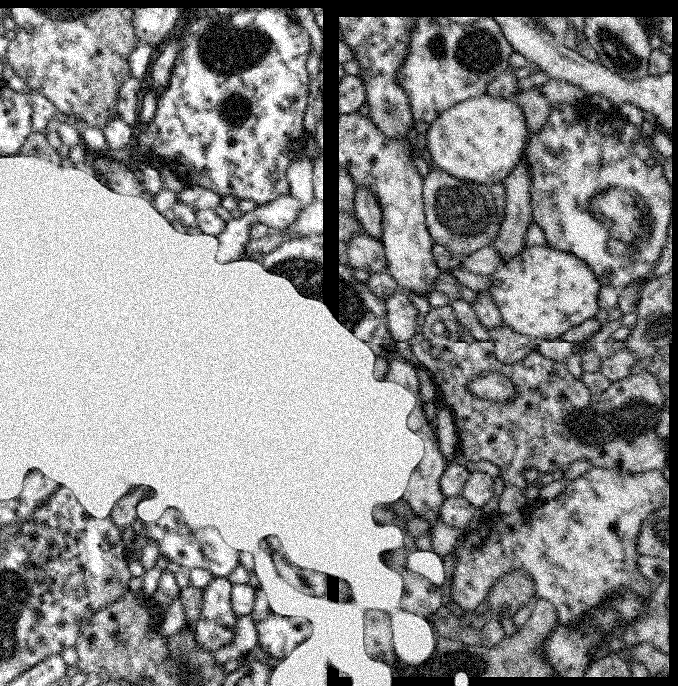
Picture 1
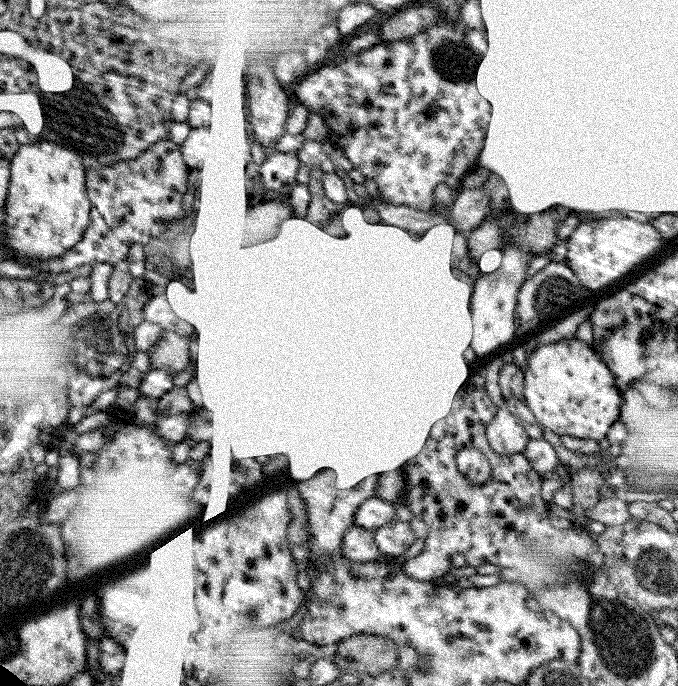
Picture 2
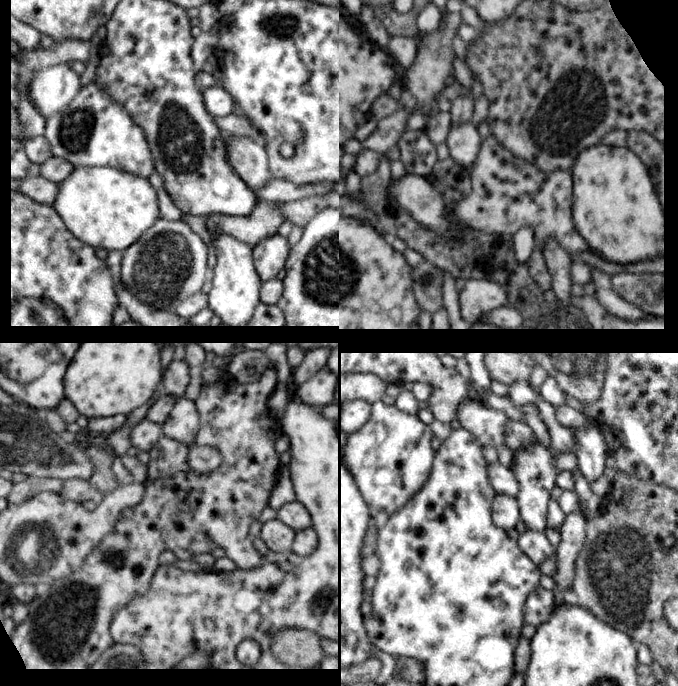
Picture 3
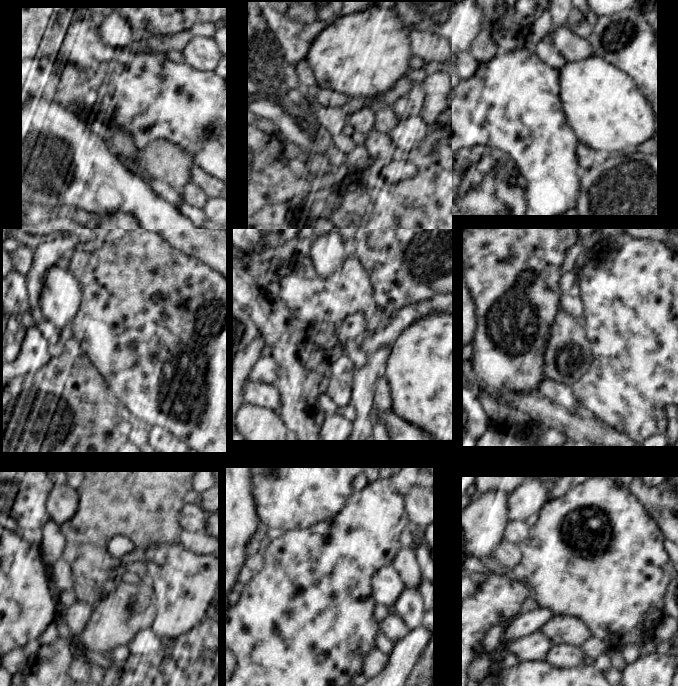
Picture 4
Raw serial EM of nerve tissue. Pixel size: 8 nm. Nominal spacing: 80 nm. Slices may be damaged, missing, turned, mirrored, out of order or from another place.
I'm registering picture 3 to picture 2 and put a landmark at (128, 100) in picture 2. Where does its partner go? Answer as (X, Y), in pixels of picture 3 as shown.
(523, 92)

